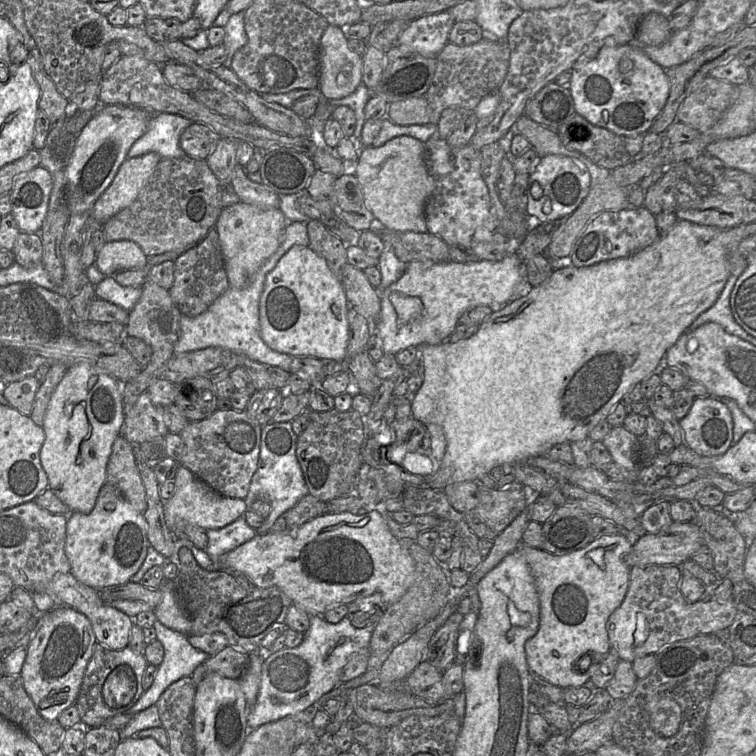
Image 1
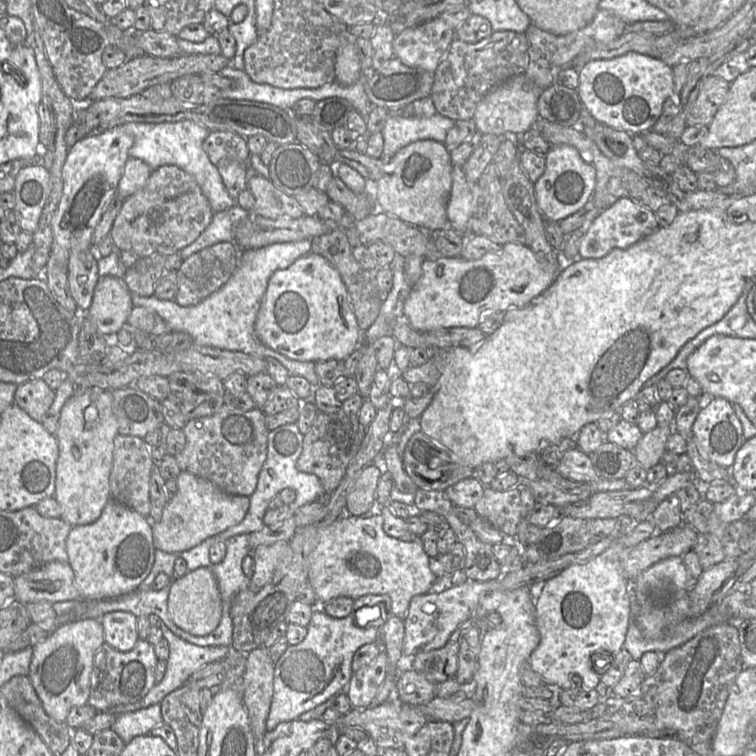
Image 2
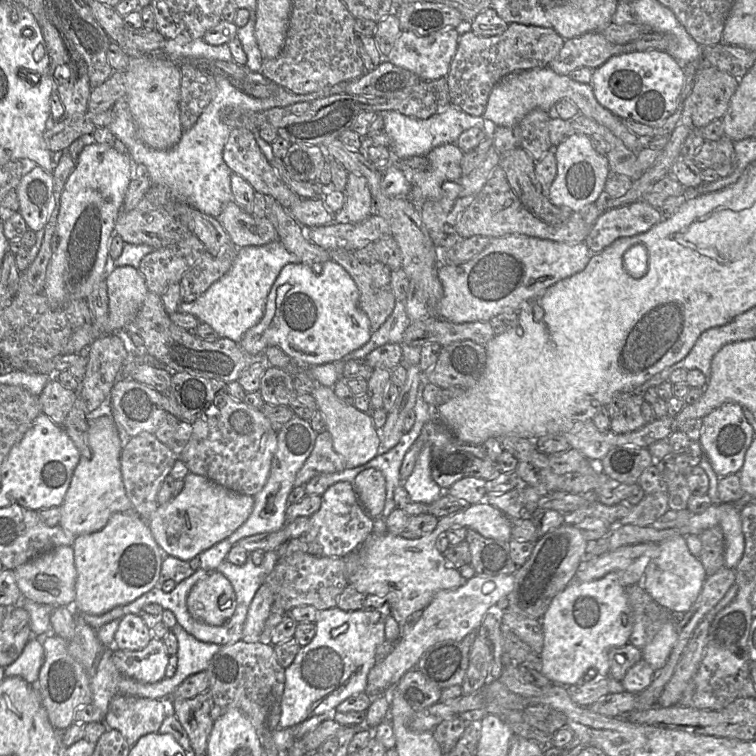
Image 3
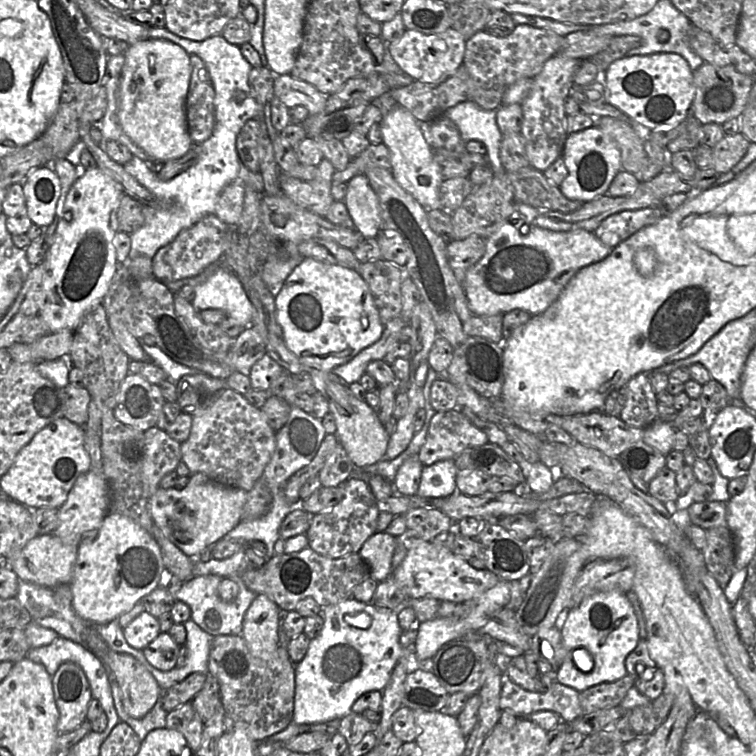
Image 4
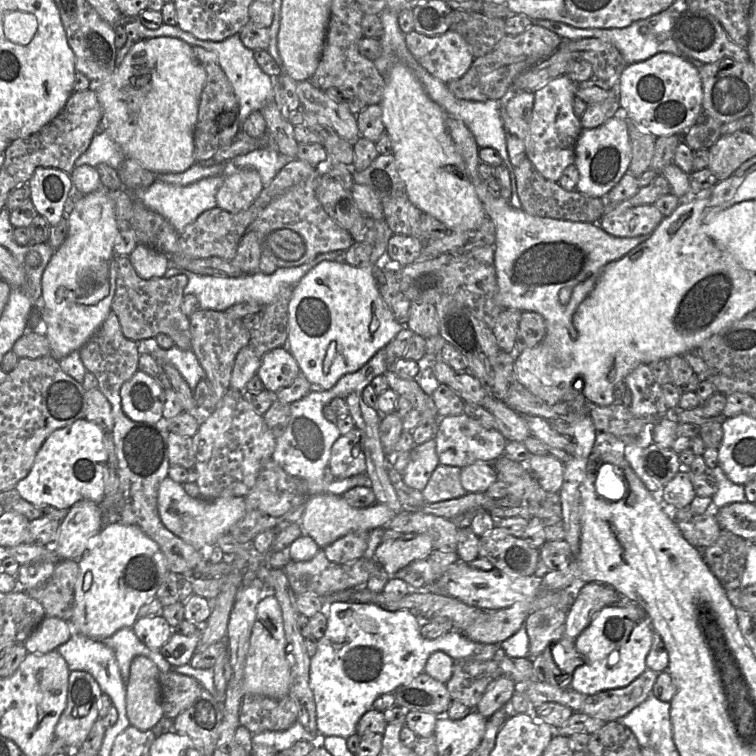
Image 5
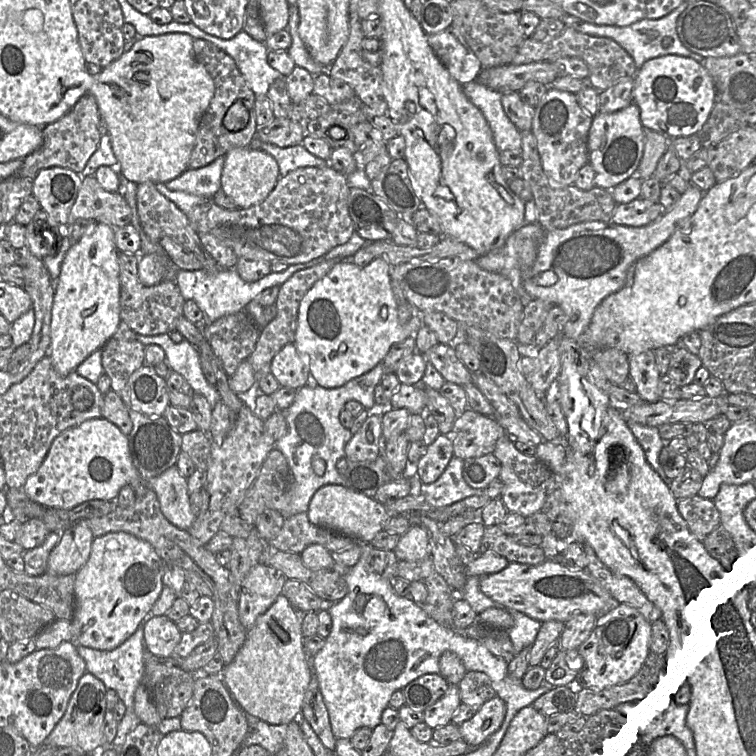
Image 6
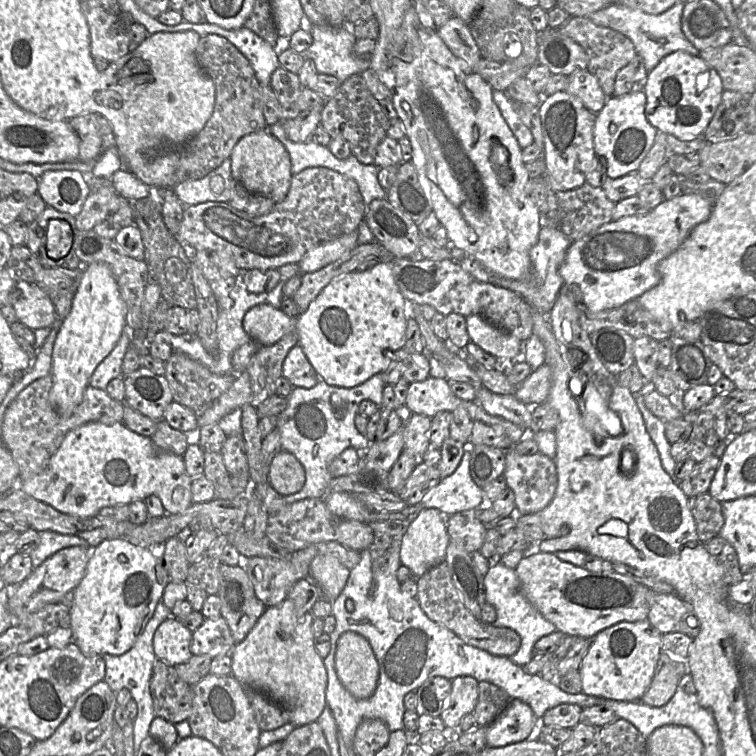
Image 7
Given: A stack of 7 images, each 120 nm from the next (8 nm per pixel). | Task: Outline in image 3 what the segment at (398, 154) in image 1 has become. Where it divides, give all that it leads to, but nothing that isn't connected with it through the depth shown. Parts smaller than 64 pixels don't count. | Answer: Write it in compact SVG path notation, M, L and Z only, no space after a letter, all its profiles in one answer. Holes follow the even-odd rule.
M444 144L432 149L427 154L427 169L412 178L411 200L416 204L427 200L439 200L443 196L443 184L447 181L458 181L463 176L461 169L463 155L464 152L455 144Z

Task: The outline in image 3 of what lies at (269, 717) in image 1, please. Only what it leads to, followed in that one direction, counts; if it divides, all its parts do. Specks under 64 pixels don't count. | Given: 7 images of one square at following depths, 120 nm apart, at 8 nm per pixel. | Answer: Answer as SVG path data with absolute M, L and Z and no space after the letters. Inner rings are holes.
M336 606L333 608L329 608L329 609L319 610L317 612L316 621L315 621L315 625L316 625L315 636L313 637L313 639L311 640L309 644L301 647L294 661L291 663L291 665L285 668L284 691L279 700L279 722L278 722L279 729L287 729L288 727L301 724L312 716L326 714L328 712L335 713L337 706L341 702L343 702L345 699L347 699L350 696L356 695L358 693L365 692L366 686L367 686L368 673L371 670L371 668L377 663L377 660L375 657L376 648L380 644L386 641L385 621L382 621L382 619L380 619L380 616L381 615L377 611L366 612L362 610L362 608L359 610L355 610L355 611L344 611Z

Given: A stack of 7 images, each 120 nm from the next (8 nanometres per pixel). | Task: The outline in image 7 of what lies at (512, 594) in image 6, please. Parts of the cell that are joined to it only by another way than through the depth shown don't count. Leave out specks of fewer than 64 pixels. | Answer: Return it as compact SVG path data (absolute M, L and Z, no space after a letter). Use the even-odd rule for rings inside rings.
M524 551L525 556L521 559L515 571L521 582L522 593L535 606L535 608L556 627L556 630L570 636L578 636L593 639L600 631L622 621L635 622L647 620L650 604L651 591L643 584L636 582L634 579L619 574L614 571L590 571L584 567L575 566L569 562L560 560L554 553L542 551Z

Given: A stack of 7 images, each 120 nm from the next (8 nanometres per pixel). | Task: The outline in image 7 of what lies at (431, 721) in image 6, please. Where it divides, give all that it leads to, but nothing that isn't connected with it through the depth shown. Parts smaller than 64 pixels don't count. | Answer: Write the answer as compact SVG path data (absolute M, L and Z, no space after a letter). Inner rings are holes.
M460 676L452 680L450 696L440 715L447 729L456 730L463 717L474 712L478 700L478 684L471 676Z

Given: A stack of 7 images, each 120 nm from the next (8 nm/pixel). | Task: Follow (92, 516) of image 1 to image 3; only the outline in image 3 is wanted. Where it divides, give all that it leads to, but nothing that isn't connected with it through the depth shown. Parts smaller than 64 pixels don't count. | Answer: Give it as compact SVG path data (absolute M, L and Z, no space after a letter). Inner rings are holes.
M116 512L106 525L91 534L74 538L74 565L76 568L75 600L71 607L76 612L102 615L122 605L129 604L153 589L161 571L163 550L156 543L148 523L135 512Z

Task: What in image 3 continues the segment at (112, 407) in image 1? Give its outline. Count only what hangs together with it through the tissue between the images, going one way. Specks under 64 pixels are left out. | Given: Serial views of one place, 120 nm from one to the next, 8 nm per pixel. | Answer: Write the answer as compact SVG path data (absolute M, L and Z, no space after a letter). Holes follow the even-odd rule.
M112 414L89 419L87 444L92 456L90 459L81 456L63 503L59 507L61 510L59 525L75 537L99 531L116 512L133 512L120 469L123 439Z

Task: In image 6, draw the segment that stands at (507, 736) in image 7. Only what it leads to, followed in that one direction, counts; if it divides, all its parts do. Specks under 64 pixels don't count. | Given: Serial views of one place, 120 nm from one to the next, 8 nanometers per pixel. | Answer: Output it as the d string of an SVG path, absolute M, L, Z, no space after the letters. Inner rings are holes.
M499 697L486 702L471 721L459 726L463 741L473 749L485 744L499 731L505 712L505 704Z

